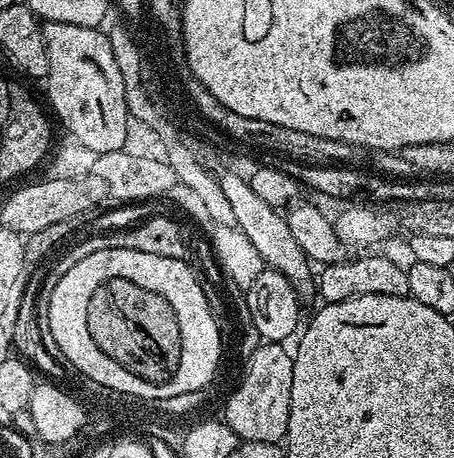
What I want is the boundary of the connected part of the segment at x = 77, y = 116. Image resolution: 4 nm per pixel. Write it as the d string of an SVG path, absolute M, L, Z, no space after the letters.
M45 21L43 23L42 35L45 37L47 55L49 59L49 69L45 77L45 83L47 85L47 97L56 113L56 120L59 123L67 123L66 132L75 135L80 141L86 145L91 151L101 154L105 152L115 152L122 150L126 146L126 139L129 133L129 127L131 128L131 120L129 117L128 109L126 107L125 99L125 83L122 80L121 73L118 71L117 61L114 60L113 49L110 36L100 28L87 27L79 25L69 25L68 22L49 22Z

